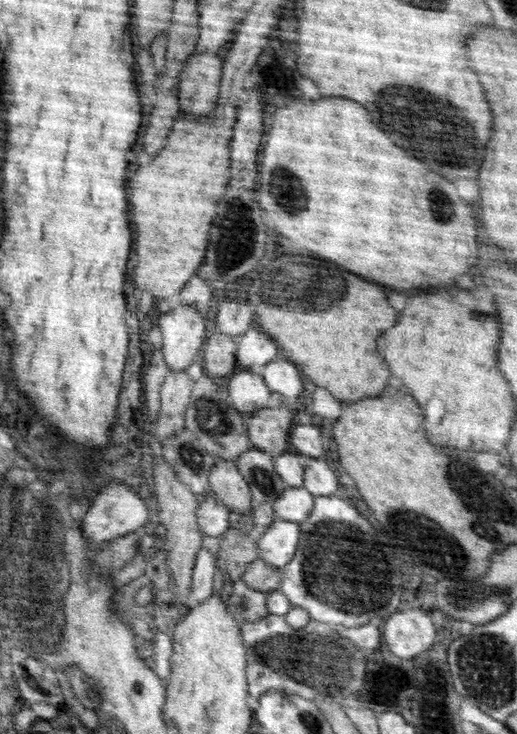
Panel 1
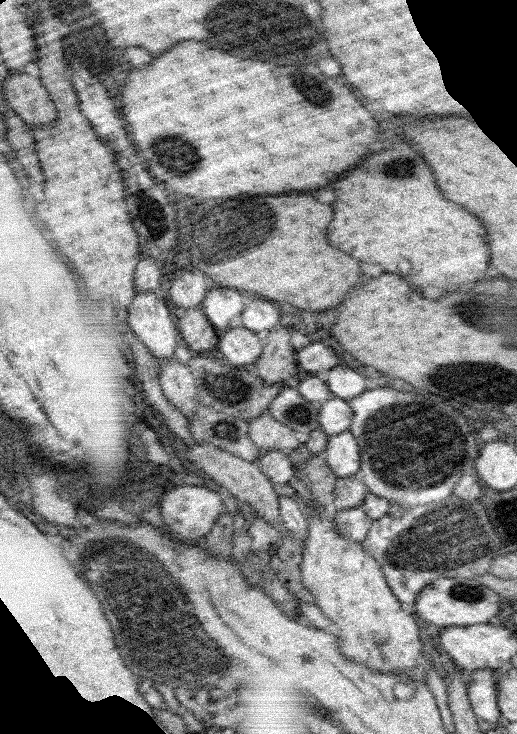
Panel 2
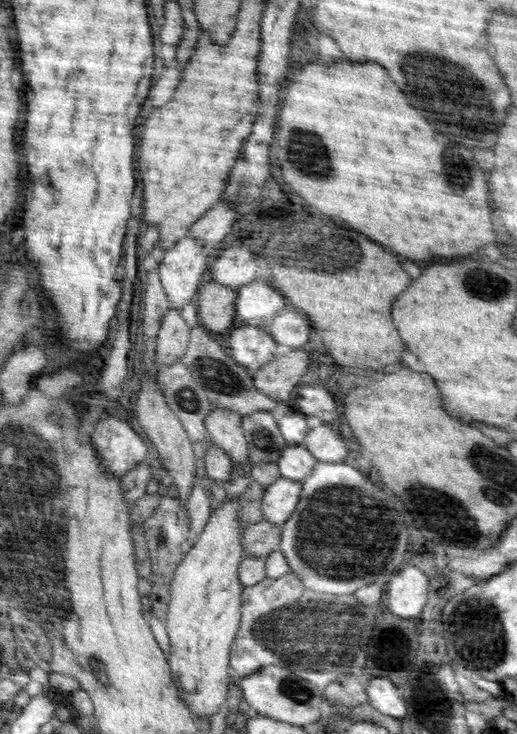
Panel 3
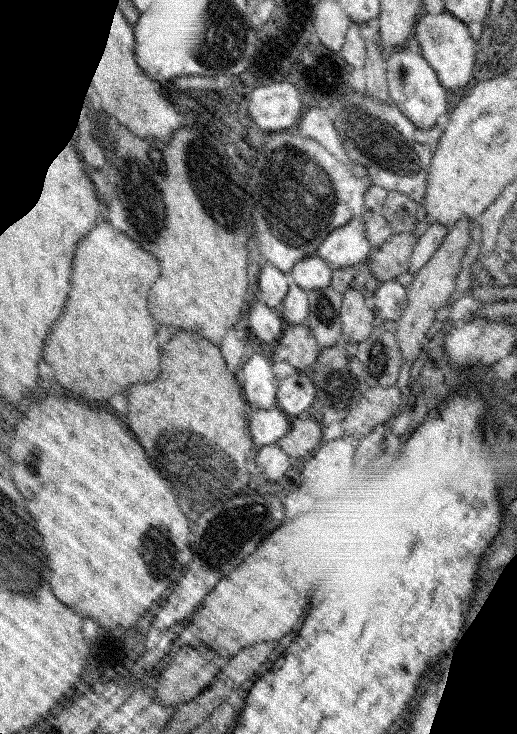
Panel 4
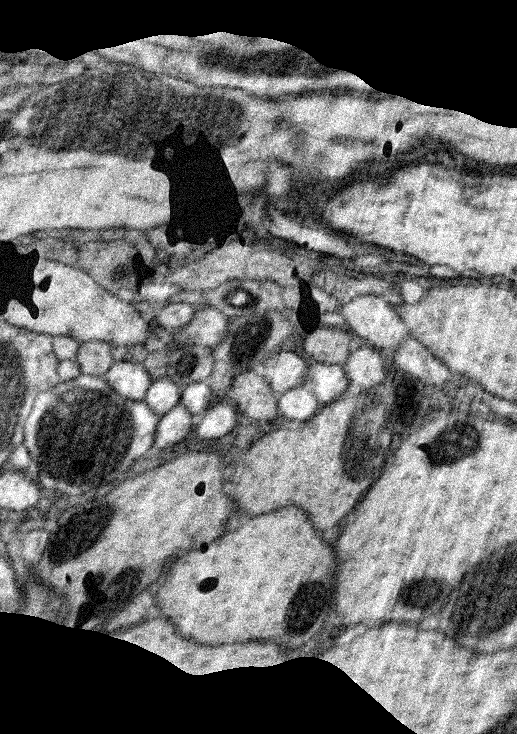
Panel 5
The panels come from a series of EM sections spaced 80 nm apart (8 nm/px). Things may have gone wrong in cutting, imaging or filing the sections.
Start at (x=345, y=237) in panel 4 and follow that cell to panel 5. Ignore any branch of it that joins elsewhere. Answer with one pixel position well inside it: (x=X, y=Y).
(x=130, y=381)

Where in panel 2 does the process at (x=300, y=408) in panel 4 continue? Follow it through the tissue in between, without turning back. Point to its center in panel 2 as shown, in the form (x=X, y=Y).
(x=240, y=347)

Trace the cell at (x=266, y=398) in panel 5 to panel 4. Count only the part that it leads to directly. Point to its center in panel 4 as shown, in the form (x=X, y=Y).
(x=298, y=348)

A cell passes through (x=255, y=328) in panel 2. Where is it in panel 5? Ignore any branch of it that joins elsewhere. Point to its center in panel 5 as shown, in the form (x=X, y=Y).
(x=300, y=404)

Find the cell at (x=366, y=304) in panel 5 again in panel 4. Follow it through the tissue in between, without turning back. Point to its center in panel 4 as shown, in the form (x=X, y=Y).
(x=328, y=472)

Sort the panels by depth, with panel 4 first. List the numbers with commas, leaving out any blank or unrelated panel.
4, 1, 2, 3, 5

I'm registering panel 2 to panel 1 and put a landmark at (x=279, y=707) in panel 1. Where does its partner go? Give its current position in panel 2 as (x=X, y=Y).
(x=432, y=598)

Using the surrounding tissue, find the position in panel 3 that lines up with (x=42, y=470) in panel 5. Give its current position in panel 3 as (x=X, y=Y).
(x=388, y=567)

